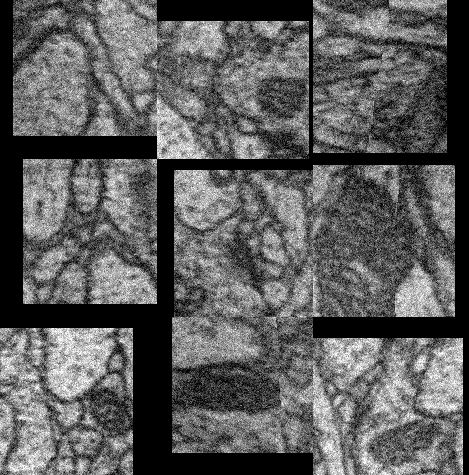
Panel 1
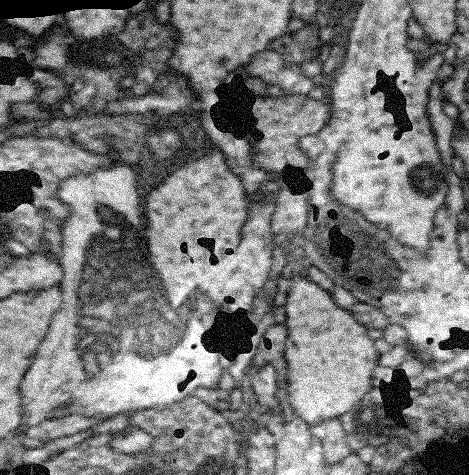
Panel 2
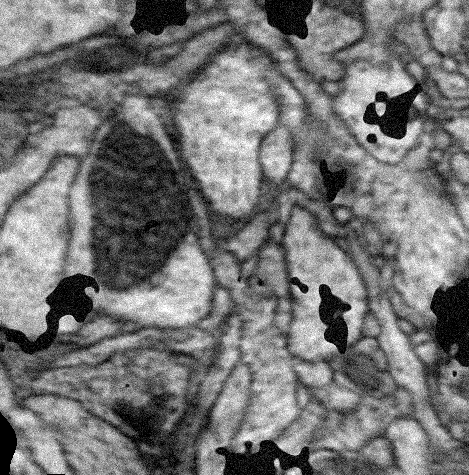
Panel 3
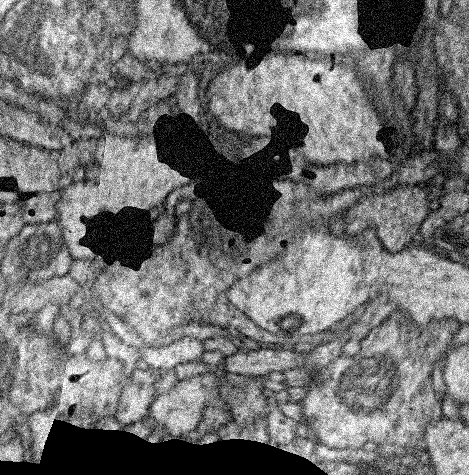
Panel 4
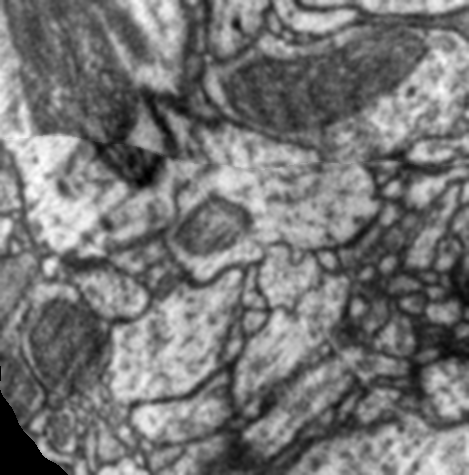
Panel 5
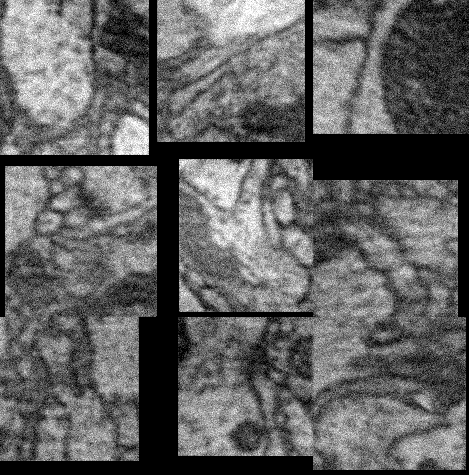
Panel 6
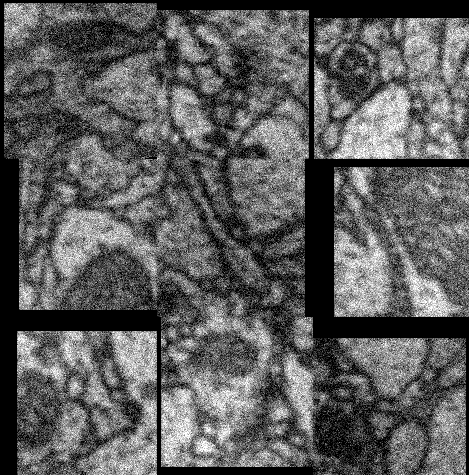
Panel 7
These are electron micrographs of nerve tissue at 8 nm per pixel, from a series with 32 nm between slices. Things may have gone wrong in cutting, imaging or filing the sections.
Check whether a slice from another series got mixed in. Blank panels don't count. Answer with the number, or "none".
5

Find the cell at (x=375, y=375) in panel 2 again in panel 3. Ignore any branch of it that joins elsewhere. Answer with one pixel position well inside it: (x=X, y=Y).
(x=372, y=326)

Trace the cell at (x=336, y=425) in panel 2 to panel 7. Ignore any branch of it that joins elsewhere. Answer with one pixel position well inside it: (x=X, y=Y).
(x=389, y=62)

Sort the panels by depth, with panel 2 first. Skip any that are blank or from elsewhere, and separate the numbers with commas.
2, 6, 4, 7, 3, 1

